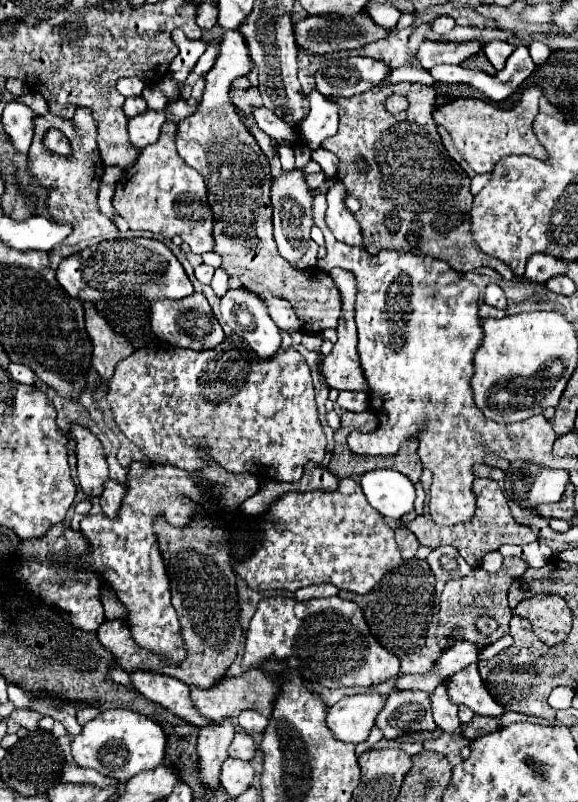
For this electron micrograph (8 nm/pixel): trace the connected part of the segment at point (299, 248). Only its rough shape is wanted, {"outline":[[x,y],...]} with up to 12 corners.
{"outline":[[311,148],[295,168],[271,184],[273,234],[293,268],[317,266],[313,190],[301,174]]}

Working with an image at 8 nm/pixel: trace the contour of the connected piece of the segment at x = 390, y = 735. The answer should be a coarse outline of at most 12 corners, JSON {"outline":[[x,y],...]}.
{"outline":[[429,694],[387,696],[375,726],[387,740],[435,730]]}

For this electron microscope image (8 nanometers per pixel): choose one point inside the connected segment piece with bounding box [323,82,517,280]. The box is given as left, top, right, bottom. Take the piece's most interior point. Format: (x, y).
(410, 168)

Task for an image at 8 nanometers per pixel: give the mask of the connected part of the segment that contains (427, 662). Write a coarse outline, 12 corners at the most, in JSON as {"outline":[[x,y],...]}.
{"outline":[[419,654],[400,656],[401,674],[422,674],[433,660]]}

